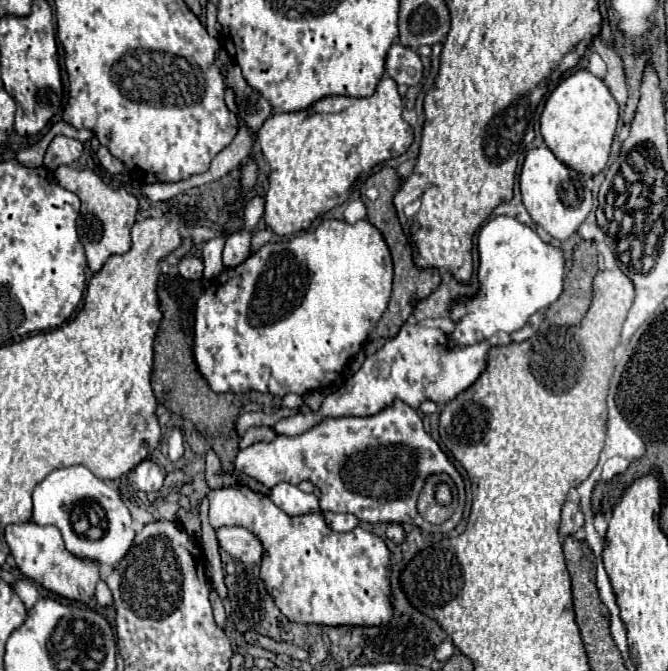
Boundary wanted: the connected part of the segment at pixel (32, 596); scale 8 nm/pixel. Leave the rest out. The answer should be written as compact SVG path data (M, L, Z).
M17 580L15 582L15 586L13 586L13 590L15 590L15 594L21 598L21 602L25 604L25 608L29 610L33 604L35 604L35 600L37 600L37 588L33 586L33 582L29 582L29 580Z

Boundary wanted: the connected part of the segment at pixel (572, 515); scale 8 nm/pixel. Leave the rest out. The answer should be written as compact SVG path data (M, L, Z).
M565 502L563 512L561 512L561 526L559 526L559 536L571 536L575 534L579 528L583 526L583 512L577 504L573 502Z

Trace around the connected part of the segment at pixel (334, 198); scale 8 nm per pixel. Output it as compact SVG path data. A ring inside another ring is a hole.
M383 76L375 88L375 94L369 98L333 96L315 102L309 110L289 114L279 112L269 116L257 132L257 142L271 166L269 190L265 196L265 224L277 236L289 236L305 230L317 216L347 200L347 192L359 174L369 174L373 166L405 154L413 142L413 130L403 122L401 112L403 100L397 92L397 84L393 78Z

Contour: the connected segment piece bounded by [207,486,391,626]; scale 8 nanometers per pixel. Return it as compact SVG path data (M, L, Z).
M247 486L219 488L209 490L209 522L213 528L221 526L243 526L259 536L265 546L265 556L260 564L260 578L273 596L277 608L291 622L305 624L385 624L391 618L389 604L389 550L381 538L365 532L363 528L355 528L351 532L339 534L333 532L321 514L303 514L303 516L287 516L281 508L277 508L269 496L257 494Z

